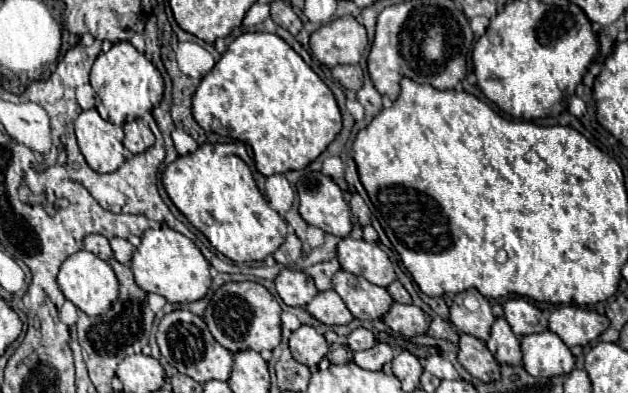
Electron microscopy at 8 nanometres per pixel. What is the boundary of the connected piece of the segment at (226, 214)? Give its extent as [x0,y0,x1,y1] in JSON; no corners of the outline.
[162,141,286,262]

